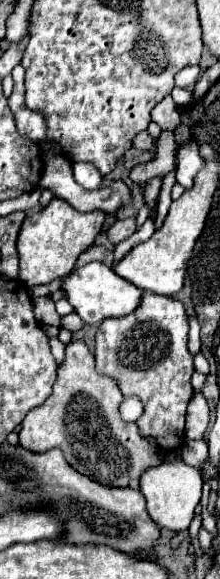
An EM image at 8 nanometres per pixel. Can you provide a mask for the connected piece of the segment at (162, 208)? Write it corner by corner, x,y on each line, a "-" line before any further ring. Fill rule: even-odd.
175,171
165,176
157,200
157,217
154,221
155,228
158,229
163,224
165,217
172,203
171,190
176,183

